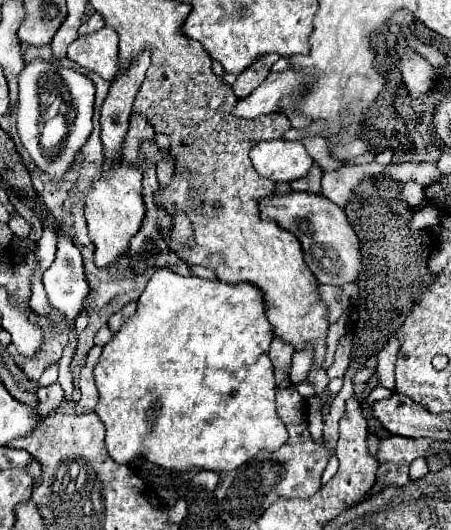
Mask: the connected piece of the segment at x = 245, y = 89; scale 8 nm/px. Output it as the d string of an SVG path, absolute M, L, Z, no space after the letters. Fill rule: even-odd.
M274 53L274 55L264 55L264 57L260 57L260 61L256 61L256 65L252 65L252 67L246 69L244 73L240 73L238 79L236 79L236 83L232 85L236 97L238 97L238 99L248 97L248 95L266 79L266 75L270 73L270 67L272 67L278 59L280 59L280 55L276 55L276 53Z

